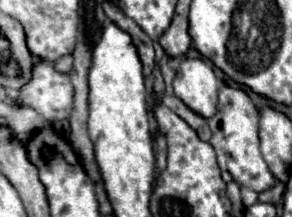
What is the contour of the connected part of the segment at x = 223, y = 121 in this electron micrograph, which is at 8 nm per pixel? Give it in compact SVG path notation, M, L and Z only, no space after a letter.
M220 82L218 110L212 118L208 118L208 124L212 130L210 144L214 146L218 154L218 164L222 170L228 170L240 186L248 186L256 192L264 192L270 186L274 186L276 178L272 176L258 148L258 108L252 104L252 100L248 98L244 90L238 90L234 86L228 86L226 82Z

